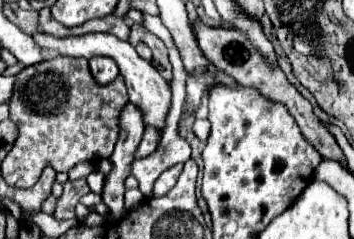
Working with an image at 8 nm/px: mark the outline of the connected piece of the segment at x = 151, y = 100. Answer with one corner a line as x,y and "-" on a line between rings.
36,32
34,34
34,42
42,48
48,50
50,54
60,54
60,56
76,56
76,58
92,58
92,56
108,56
112,60
116,60
120,74
126,78
126,86
128,86
128,94
130,94
130,102
140,108
142,112
142,120
146,126
154,126
156,130
164,130
166,126
166,116
170,112
170,100
172,100
172,92
170,86
166,84
166,80
160,76
160,72
148,62
142,60
136,50
116,38
114,34
86,34
86,36
68,36
68,38
54,38
50,34
44,32

